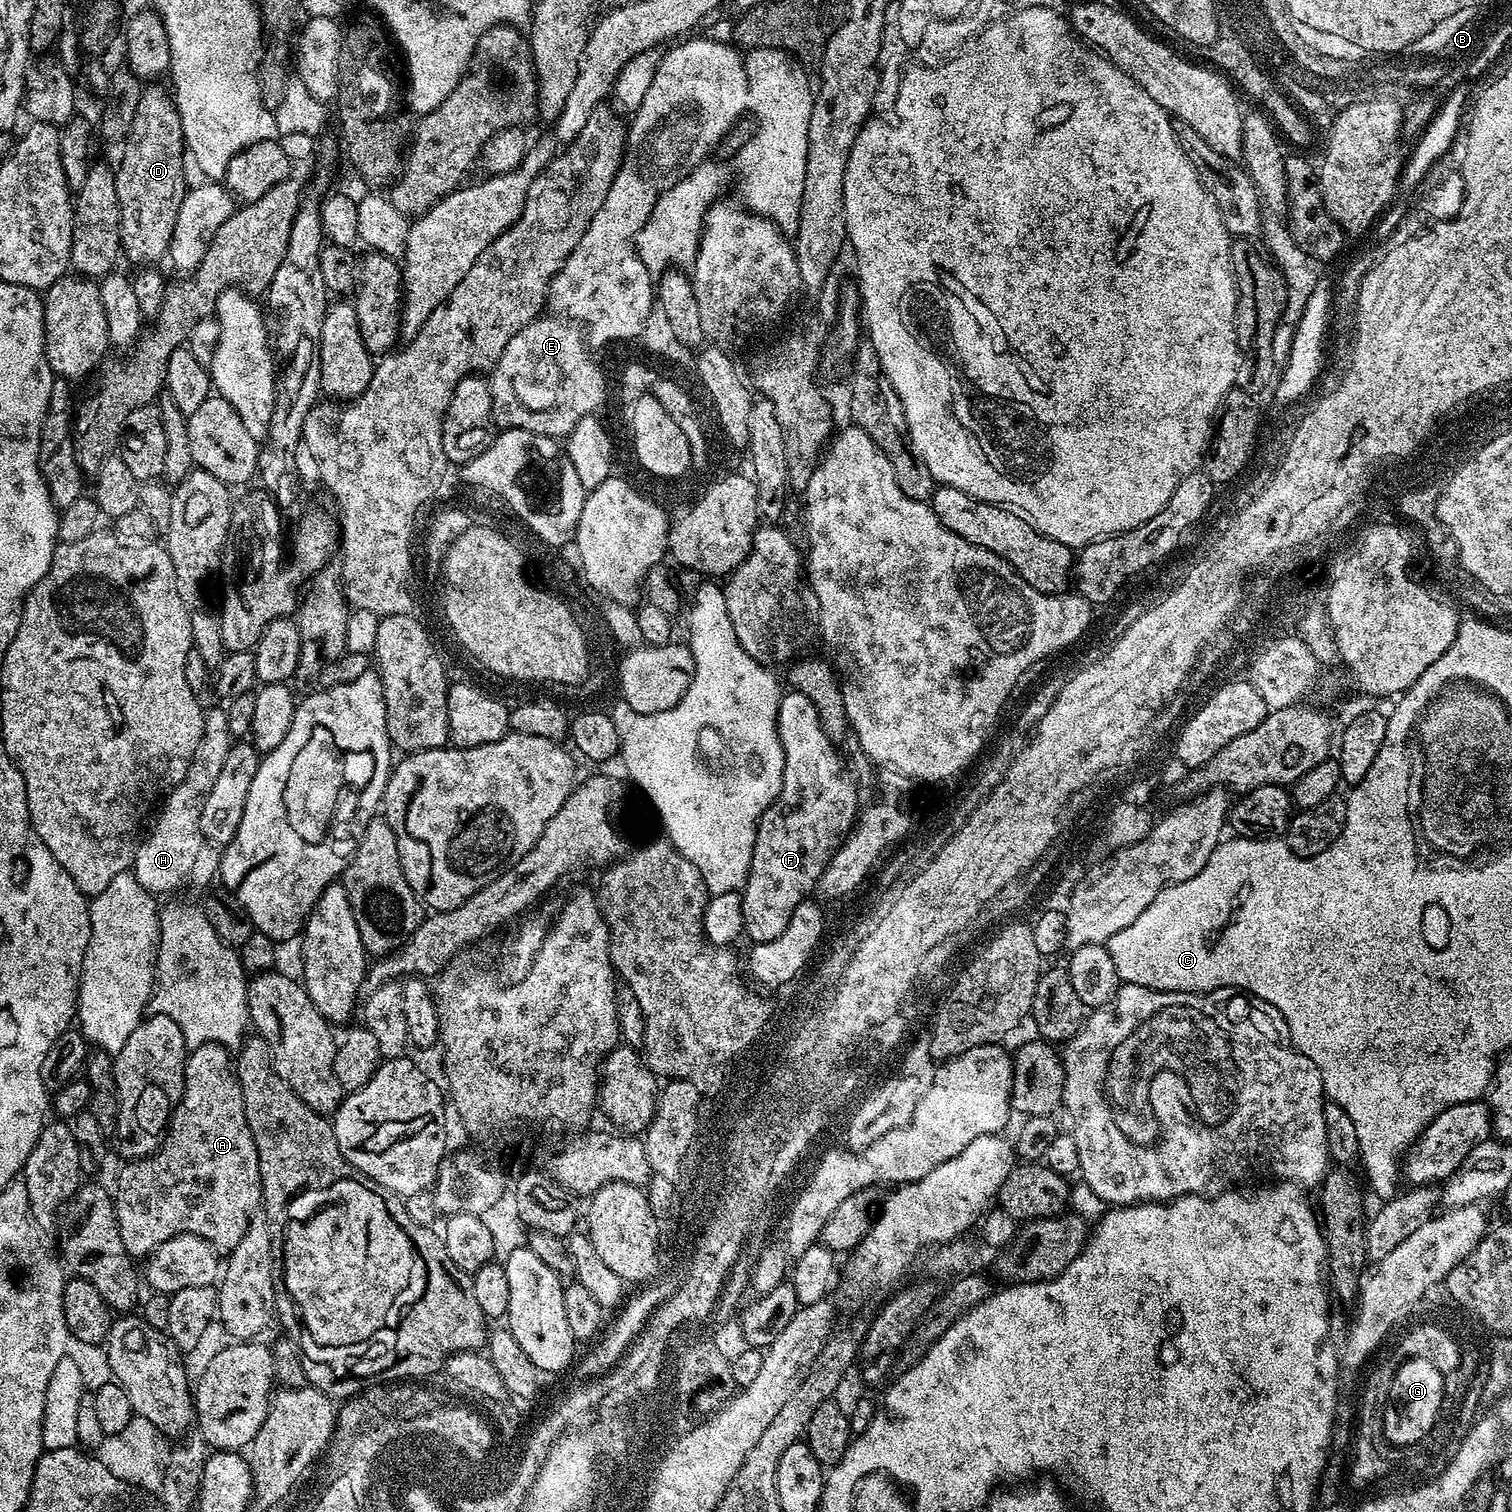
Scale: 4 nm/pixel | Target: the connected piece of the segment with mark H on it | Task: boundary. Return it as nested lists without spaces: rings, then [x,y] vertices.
[[[223,707],[208,708],[204,714],[204,733],[202,742],[198,742],[198,750],[194,750],[194,758],[190,762],[190,770],[186,770],[186,778],[178,782],[163,797],[158,811],[155,813],[156,821],[152,829],[147,829],[146,835],[136,845],[136,857],[132,863],[131,871],[135,872],[138,882],[147,892],[161,894],[160,892],[172,892],[185,883],[189,883],[194,870],[194,857],[198,850],[206,843],[200,819],[202,818],[202,806],[206,806],[206,794],[210,794],[222,766],[226,762],[226,754],[230,754],[233,737],[230,736],[228,714]]]

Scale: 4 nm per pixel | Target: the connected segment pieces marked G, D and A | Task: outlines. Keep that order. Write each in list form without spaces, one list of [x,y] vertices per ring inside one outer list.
[[[1410,1357],[1397,1369],[1389,1386],[1388,1404],[1384,1410],[1384,1438],[1397,1449],[1411,1449],[1434,1426],[1438,1410],[1442,1406],[1444,1373],[1433,1362],[1424,1358]]]
[[[145,87],[141,91],[134,122],[122,144],[124,157],[114,168],[120,207],[120,247],[123,259],[135,266],[156,266],[167,257],[174,222],[178,222],[178,206],[182,206],[186,191],[182,118],[175,99],[165,88]]]
[[[203,1044],[189,1051],[188,1060],[184,1063],[184,1089],[178,1118],[169,1123],[159,1148],[151,1156],[123,1166],[125,1168],[121,1170],[114,1187],[114,1199],[122,1246],[126,1246],[132,1257],[147,1257],[158,1244],[187,1232],[210,1241],[220,1254],[231,1252],[238,1242],[242,1242],[242,1234],[246,1234],[252,1215],[261,1207],[262,1197],[258,1150],[246,1122],[242,1086],[229,1049],[221,1044]]]

